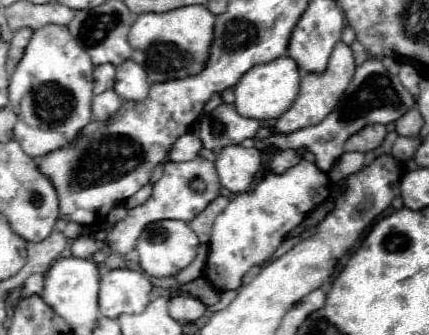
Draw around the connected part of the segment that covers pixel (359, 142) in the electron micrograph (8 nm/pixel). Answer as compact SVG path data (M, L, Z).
M372 124L372 126L362 128L354 136L350 136L344 150L346 152L370 152L378 148L384 142L384 138L386 138L386 126Z

